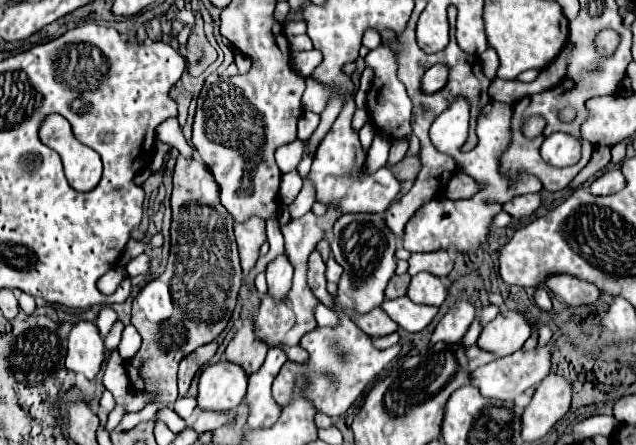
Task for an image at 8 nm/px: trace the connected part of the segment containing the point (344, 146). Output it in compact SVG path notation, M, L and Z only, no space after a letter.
M349 95L347 105L343 107L333 127L329 129L327 137L315 151L307 181L315 187L315 199L319 199L325 205L335 205L341 213L383 213L395 201L399 193L399 181L393 177L389 169L367 173L365 169L367 153L363 153L359 135L351 127L353 111L355 103L353 95Z

